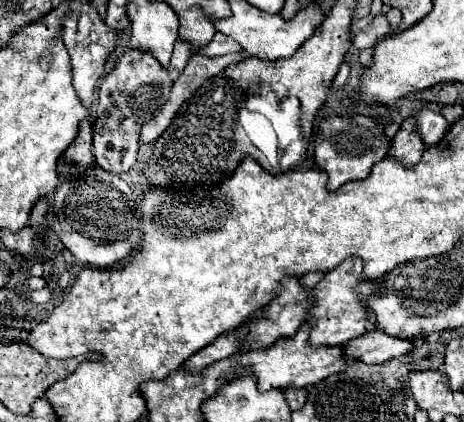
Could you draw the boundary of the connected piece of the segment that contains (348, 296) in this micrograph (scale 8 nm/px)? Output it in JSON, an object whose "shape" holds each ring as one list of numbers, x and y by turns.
{"shape":[[360,257,346,259,336,269,326,273,326,277,312,289,316,297,316,305,308,311,308,317,316,319,316,325,310,333,310,343,314,347,344,345,350,339,356,339,376,327,376,319,372,319,372,311,364,307,364,295,372,295,372,291,376,291,376,287,384,283,384,277,364,279,362,267,364,267,364,261]]}

